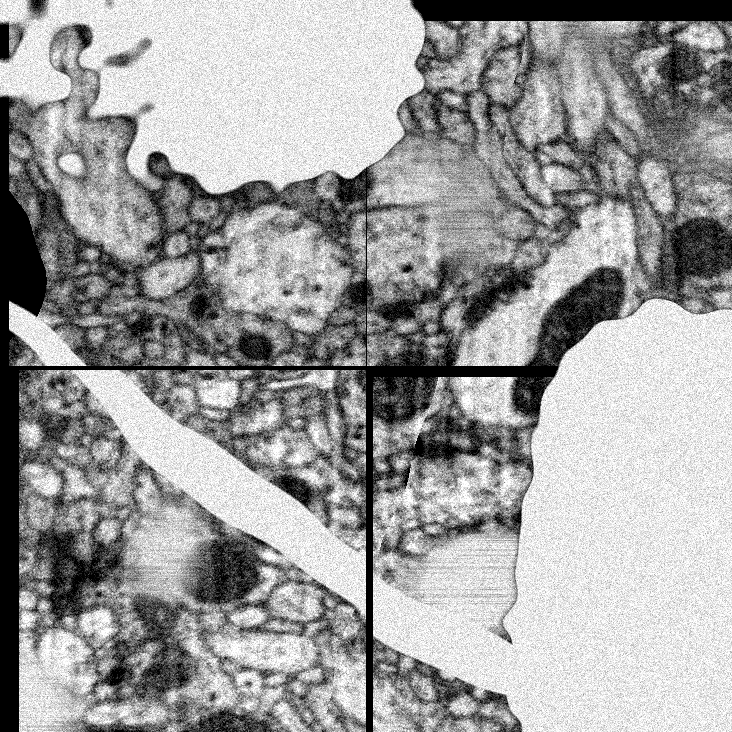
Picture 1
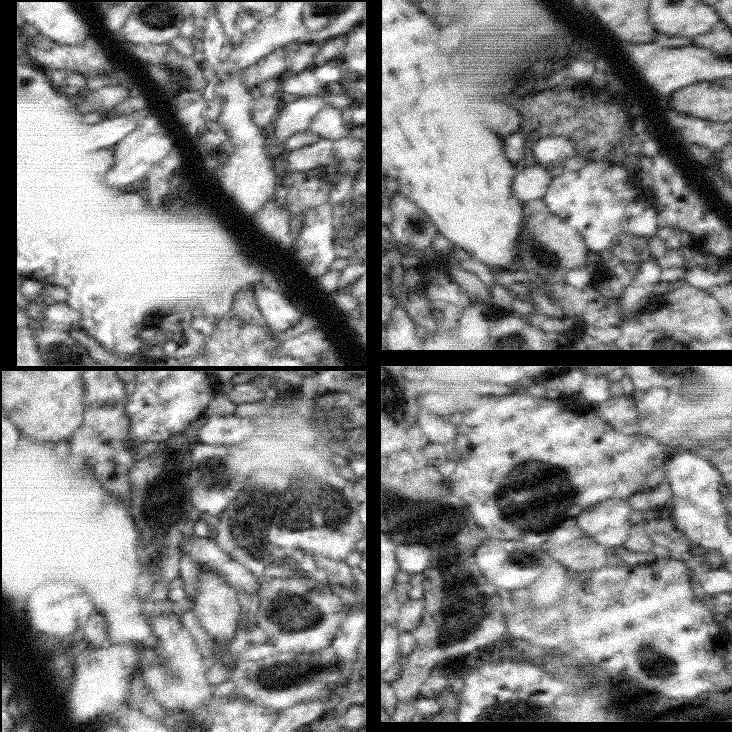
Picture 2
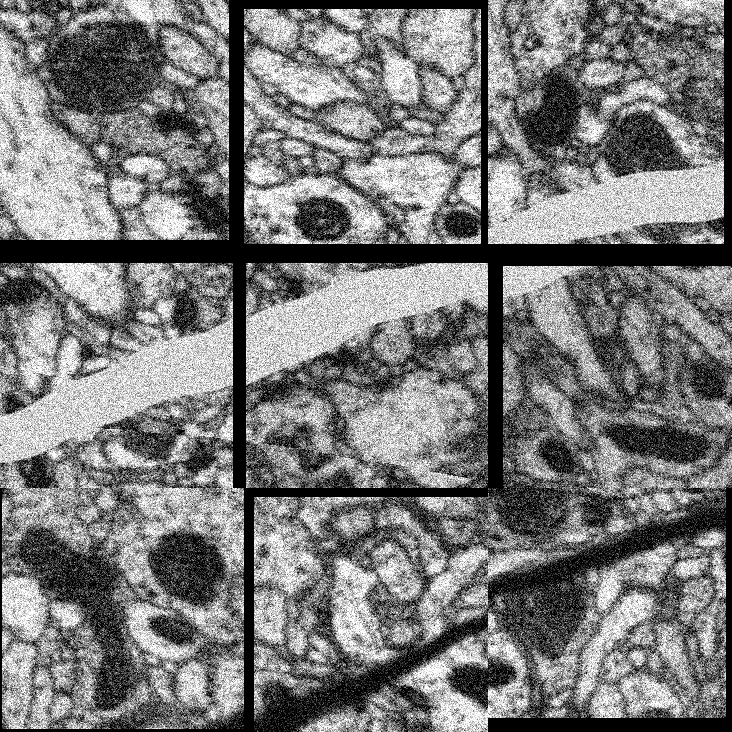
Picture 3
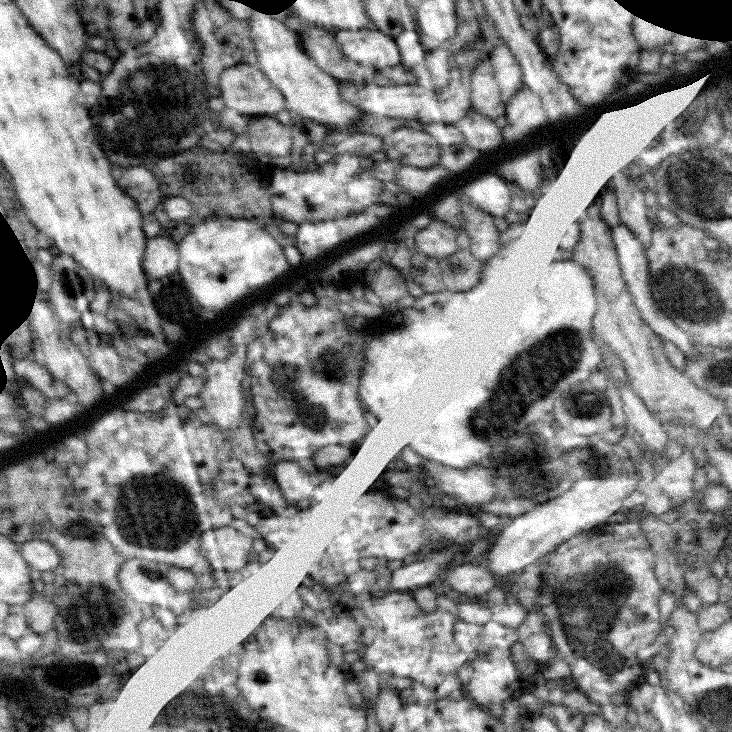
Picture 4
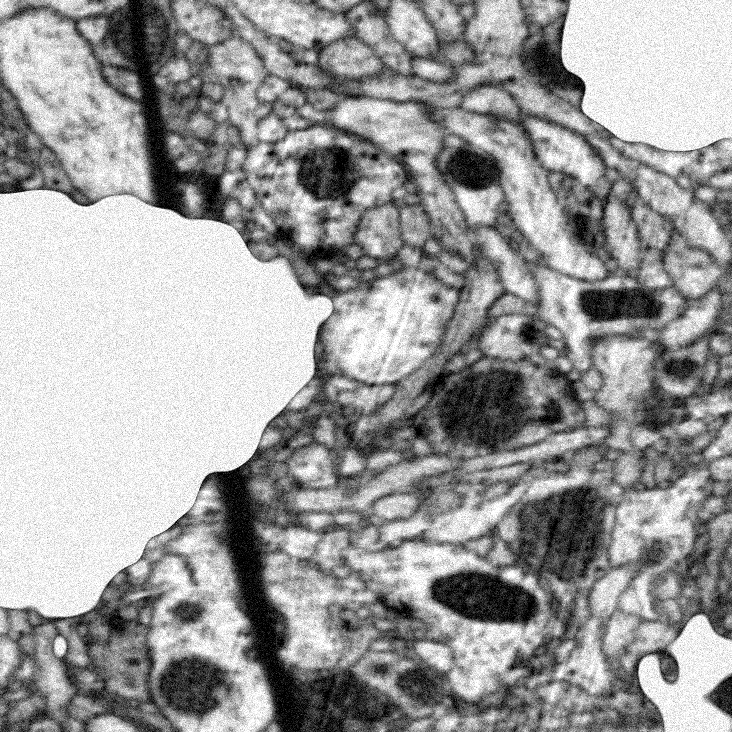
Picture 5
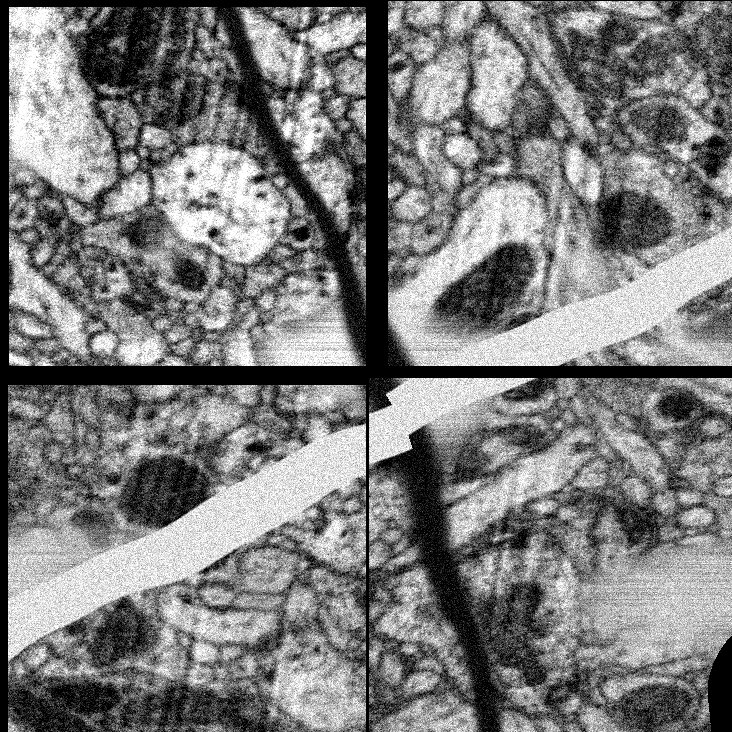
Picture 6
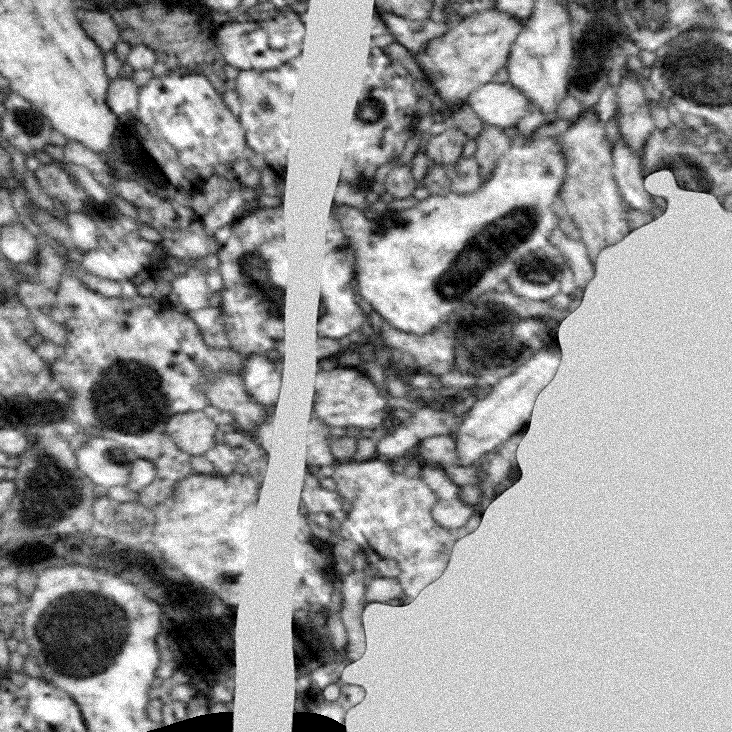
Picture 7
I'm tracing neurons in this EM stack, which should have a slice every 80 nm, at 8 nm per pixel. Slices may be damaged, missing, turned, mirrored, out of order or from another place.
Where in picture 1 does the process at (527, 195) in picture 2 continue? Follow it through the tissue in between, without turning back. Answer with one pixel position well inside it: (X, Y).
(167, 277)

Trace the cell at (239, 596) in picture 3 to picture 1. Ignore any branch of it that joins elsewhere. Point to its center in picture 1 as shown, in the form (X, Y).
(298, 603)

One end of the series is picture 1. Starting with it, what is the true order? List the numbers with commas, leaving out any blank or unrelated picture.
1, 6, 4, 7, 2, 3, 5

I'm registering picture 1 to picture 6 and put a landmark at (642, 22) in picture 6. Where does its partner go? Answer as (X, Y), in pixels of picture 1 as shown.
(705, 55)

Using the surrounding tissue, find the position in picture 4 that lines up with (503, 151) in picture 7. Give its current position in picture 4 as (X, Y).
(499, 254)

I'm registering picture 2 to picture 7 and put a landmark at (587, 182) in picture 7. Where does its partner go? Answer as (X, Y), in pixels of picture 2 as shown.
(171, 663)

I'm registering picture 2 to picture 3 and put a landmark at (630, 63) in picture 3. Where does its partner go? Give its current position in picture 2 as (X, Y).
(252, 425)

